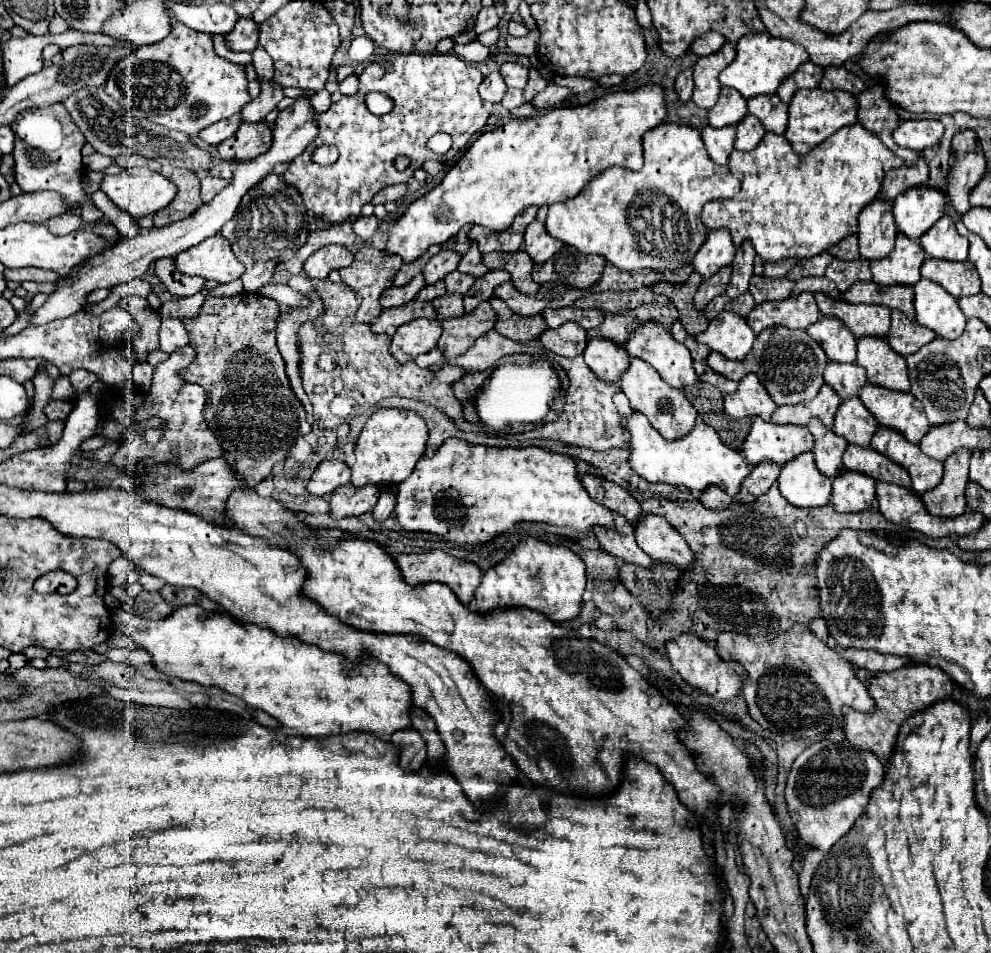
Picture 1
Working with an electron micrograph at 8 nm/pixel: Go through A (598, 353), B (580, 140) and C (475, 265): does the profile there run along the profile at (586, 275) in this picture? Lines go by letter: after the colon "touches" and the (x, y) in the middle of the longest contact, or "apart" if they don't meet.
A: apart
B: apart
C: apart

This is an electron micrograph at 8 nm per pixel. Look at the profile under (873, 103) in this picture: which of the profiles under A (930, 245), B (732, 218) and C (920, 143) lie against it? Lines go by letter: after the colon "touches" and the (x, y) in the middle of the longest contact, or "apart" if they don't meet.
A: apart
B: touches (881, 141)
C: touches (900, 145)

